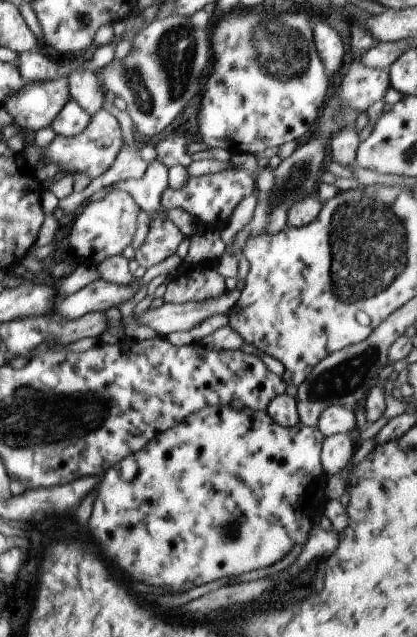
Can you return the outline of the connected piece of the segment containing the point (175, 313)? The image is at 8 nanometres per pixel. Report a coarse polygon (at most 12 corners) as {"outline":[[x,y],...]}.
{"outline":[[241,292],[182,304],[164,302],[135,318],[166,337],[212,315],[228,315]]}

